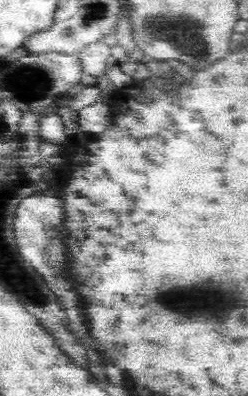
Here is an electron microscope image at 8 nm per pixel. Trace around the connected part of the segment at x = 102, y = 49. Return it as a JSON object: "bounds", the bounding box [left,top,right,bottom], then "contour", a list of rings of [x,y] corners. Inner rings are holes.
{"bounds":[76,41,110,87],"contour":[[[101,41],[83,47],[76,58],[81,65],[81,78],[78,83],[83,87],[94,87],[96,79],[109,69],[110,47]]]}

